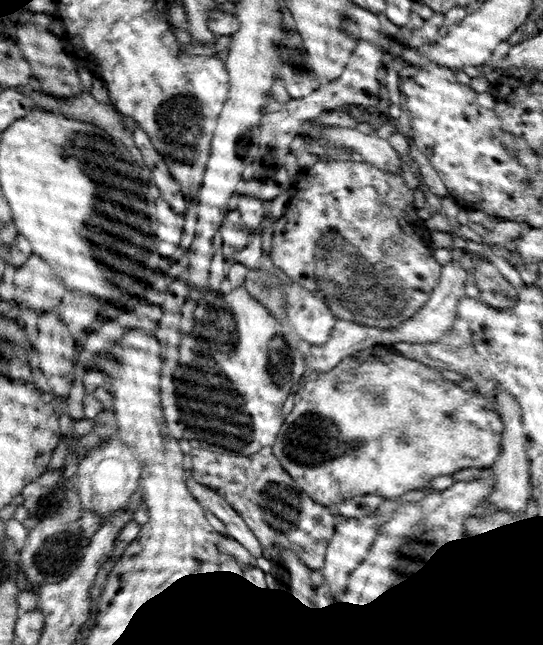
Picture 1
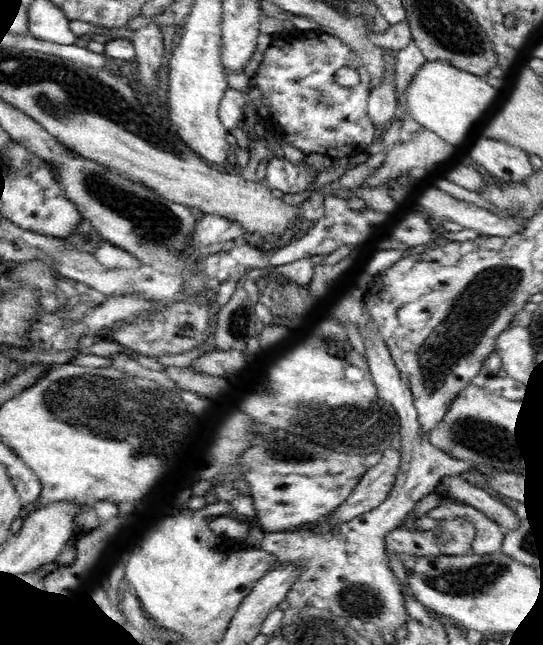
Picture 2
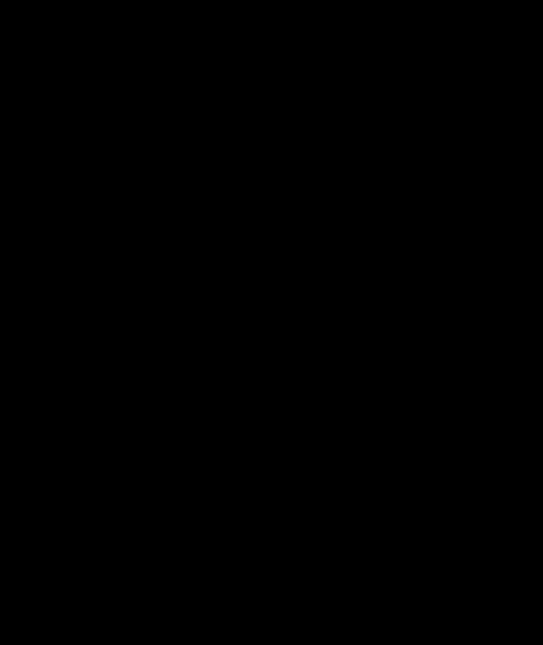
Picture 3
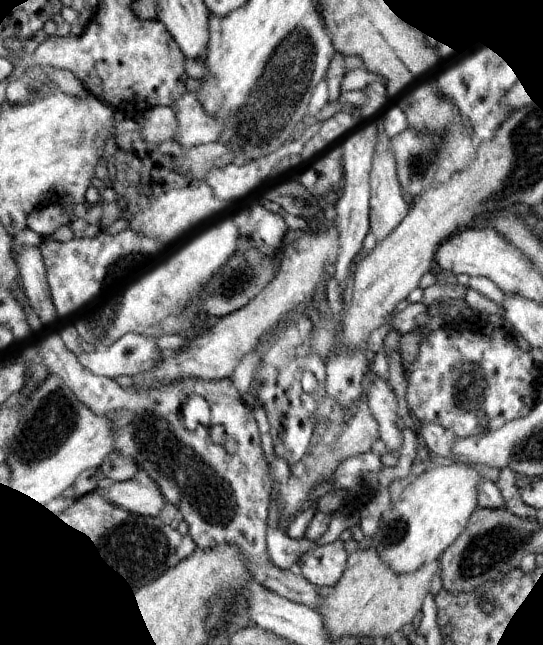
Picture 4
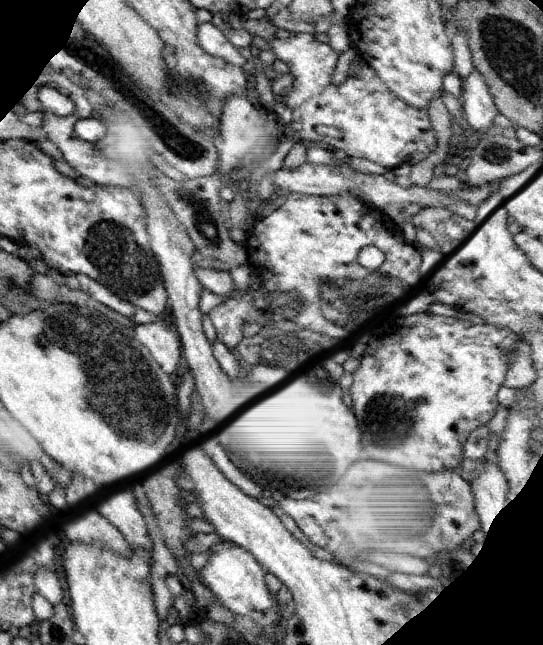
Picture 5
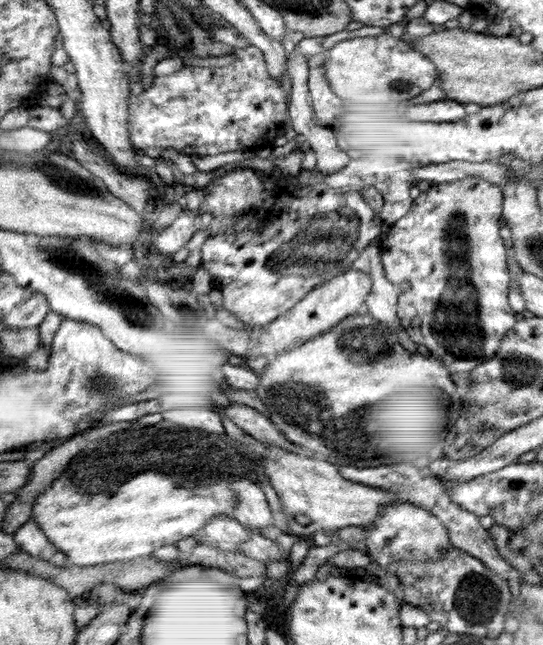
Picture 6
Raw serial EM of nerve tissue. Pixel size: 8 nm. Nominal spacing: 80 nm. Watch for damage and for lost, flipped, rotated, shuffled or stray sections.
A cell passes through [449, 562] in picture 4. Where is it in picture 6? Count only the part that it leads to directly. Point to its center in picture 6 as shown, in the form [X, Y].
[306, 0]

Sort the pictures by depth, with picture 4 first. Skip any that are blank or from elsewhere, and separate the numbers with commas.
4, 2, 6, 1, 5

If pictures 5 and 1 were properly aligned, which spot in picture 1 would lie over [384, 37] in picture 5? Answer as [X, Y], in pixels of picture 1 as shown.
[517, 104]

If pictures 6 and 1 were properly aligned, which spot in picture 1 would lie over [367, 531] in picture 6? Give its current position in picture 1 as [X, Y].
[111, 418]

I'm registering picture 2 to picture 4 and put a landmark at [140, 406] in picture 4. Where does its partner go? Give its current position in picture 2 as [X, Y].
[426, 362]

